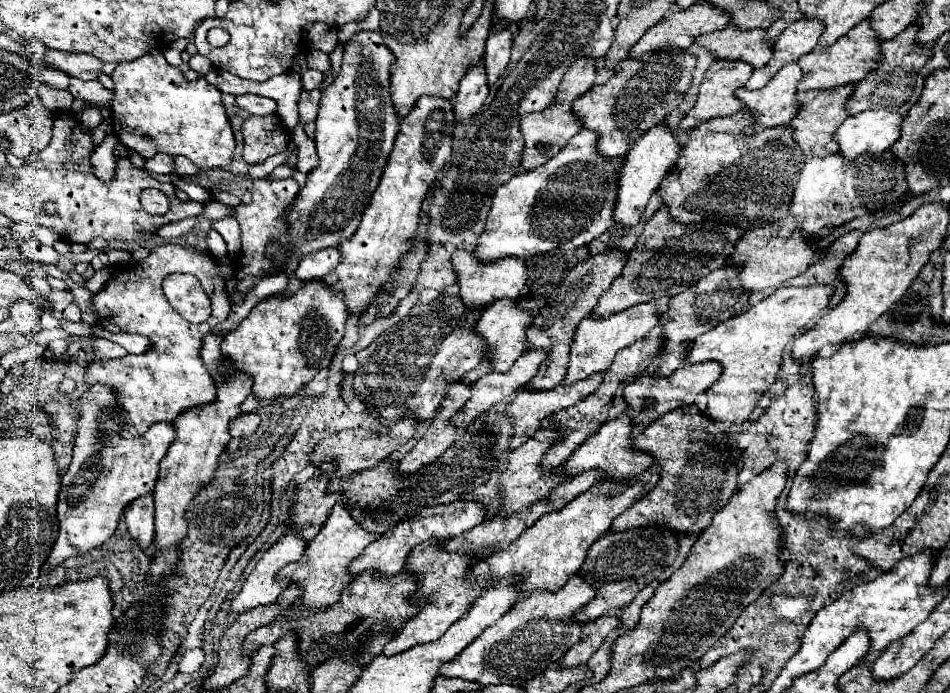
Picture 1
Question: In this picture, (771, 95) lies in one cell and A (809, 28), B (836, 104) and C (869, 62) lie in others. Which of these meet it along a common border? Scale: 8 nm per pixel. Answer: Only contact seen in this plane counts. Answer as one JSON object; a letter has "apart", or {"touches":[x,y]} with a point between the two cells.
{"A":{"touches":[771,77]},"B":{"touches":[797,114]},"C":{"touches":[802,75]}}

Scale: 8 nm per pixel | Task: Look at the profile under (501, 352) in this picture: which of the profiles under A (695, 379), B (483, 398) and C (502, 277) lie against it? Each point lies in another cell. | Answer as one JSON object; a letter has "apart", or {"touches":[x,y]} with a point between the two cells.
{"A":"apart","B":{"touches":[512,364]},"C":{"touches":[498,300]}}

